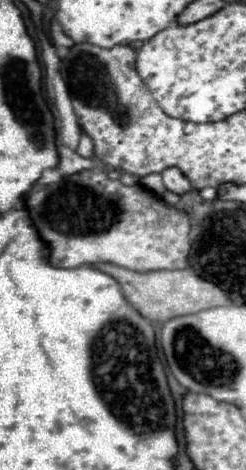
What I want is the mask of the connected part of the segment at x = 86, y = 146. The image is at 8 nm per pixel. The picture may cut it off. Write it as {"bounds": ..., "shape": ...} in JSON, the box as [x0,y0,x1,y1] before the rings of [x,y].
{"bounds":[77,130,93,158],"shape":[[[79,130],[79,146],[77,146],[77,152],[85,158],[91,158],[93,156],[93,140],[83,132]]]}

